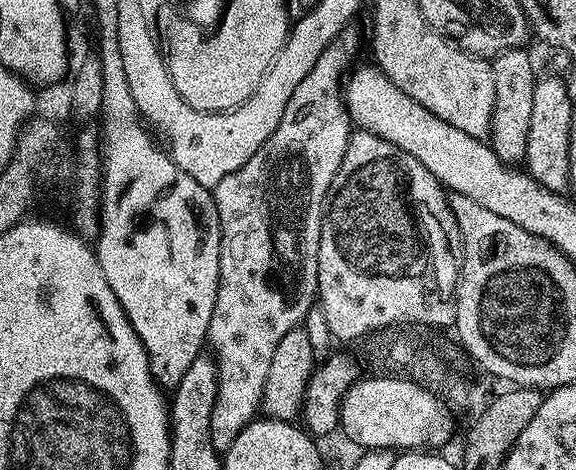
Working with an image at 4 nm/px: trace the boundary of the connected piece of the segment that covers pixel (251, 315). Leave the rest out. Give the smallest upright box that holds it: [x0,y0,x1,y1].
[206,26,362,454]

